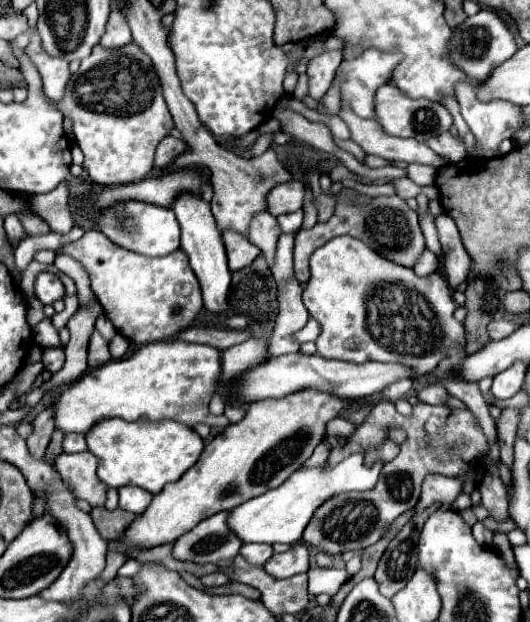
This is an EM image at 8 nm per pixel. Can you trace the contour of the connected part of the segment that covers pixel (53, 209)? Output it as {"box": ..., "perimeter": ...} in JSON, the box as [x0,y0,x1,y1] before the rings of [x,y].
{"box":[29,185,71,235],"perimeter":[[[59,185],[55,191],[47,195],[35,195],[29,201],[31,209],[43,217],[43,221],[59,235],[67,235],[71,227],[67,227],[67,187]]]}

